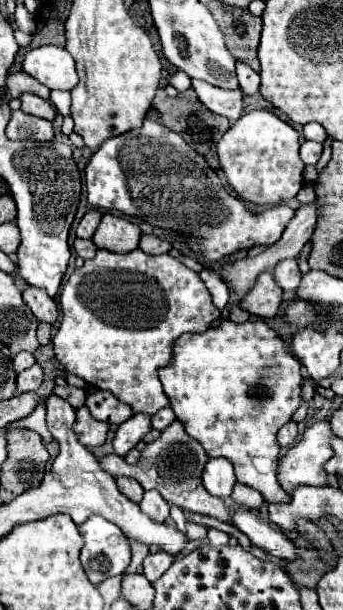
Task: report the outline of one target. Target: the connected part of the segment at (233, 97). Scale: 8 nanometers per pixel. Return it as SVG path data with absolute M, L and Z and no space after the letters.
M192 79L191 86L205 107L215 114L226 117L230 123L233 124L244 115L244 95L240 89L226 91L198 79Z

